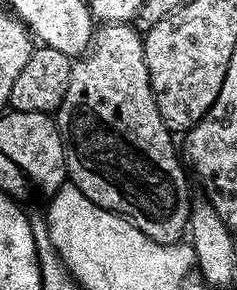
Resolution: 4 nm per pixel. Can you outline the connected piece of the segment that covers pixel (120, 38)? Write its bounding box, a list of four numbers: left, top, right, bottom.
[54,24,192,246]

